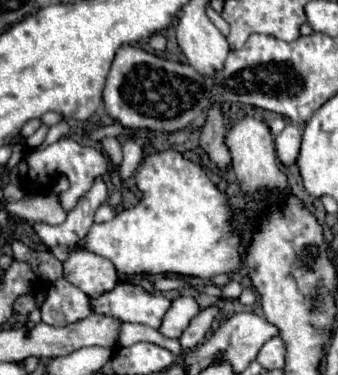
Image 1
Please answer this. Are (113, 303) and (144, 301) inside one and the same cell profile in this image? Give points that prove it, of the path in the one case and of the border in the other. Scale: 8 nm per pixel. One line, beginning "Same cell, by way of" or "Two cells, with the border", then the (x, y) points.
Same cell, by way of (127, 300)

